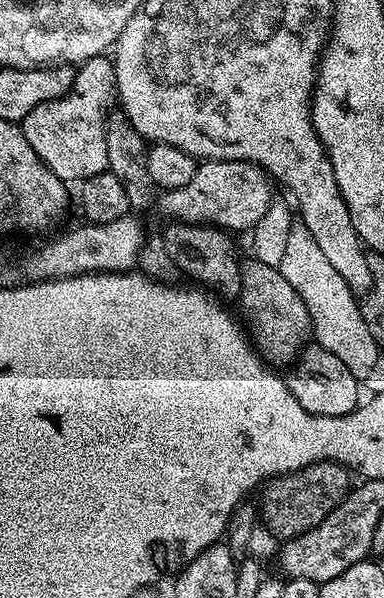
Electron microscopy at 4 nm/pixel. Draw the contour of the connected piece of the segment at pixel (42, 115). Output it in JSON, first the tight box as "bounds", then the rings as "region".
{"bounds":[22,56,116,183],"region":[[[111,56],[86,59],[76,69],[76,78],[65,96],[38,103],[38,107],[24,117],[22,128],[26,143],[30,143],[38,159],[66,183],[79,183],[107,170],[104,128],[114,101],[115,87],[116,66]]]}

